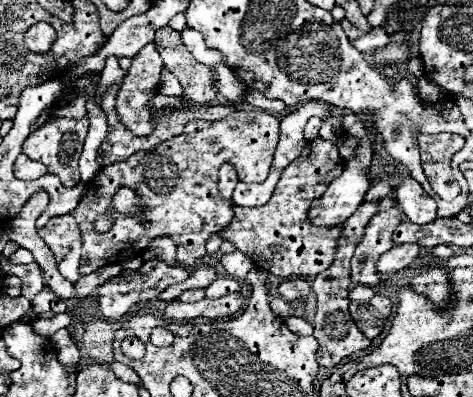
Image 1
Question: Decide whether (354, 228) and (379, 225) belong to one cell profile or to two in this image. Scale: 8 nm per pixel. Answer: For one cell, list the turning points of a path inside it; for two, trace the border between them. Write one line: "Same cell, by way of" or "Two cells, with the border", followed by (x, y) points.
Two cells, with the border (352, 286), (351, 259), (353, 258), (355, 247), (359, 244), (359, 241), (364, 239), (368, 222), (379, 211)

